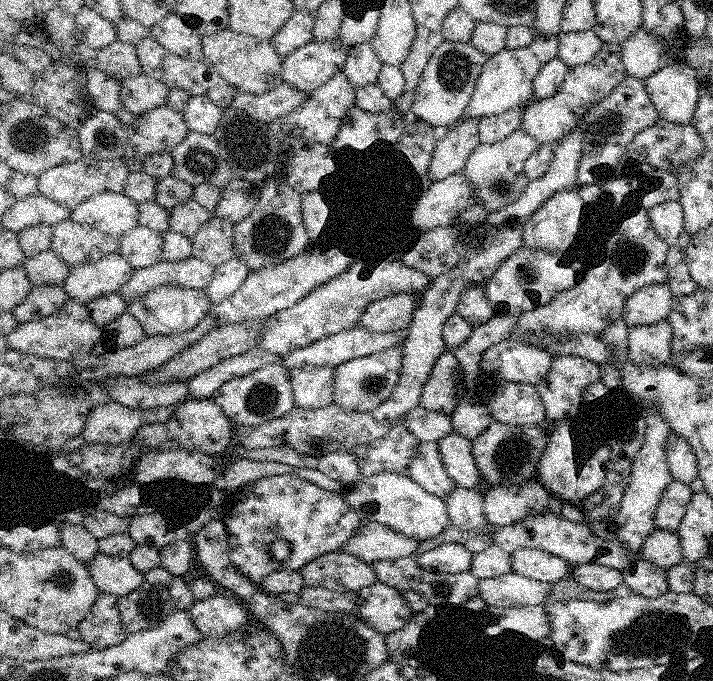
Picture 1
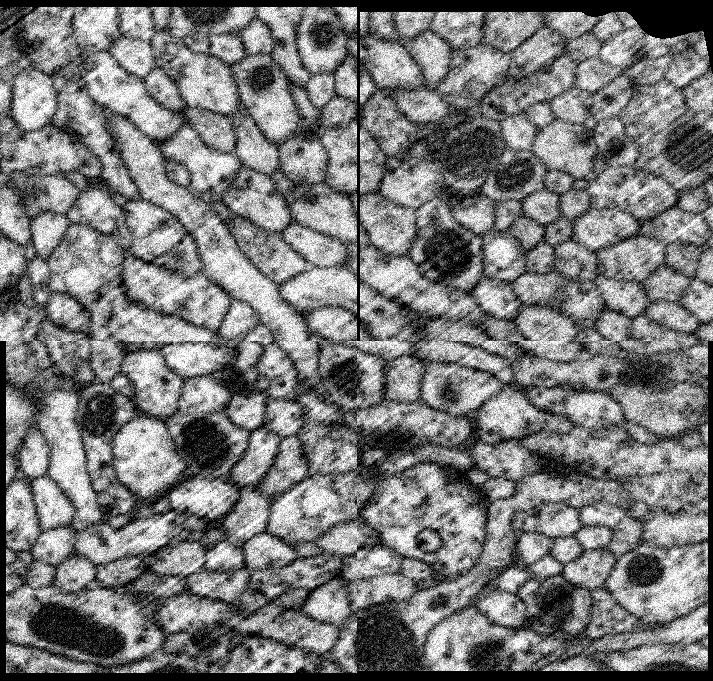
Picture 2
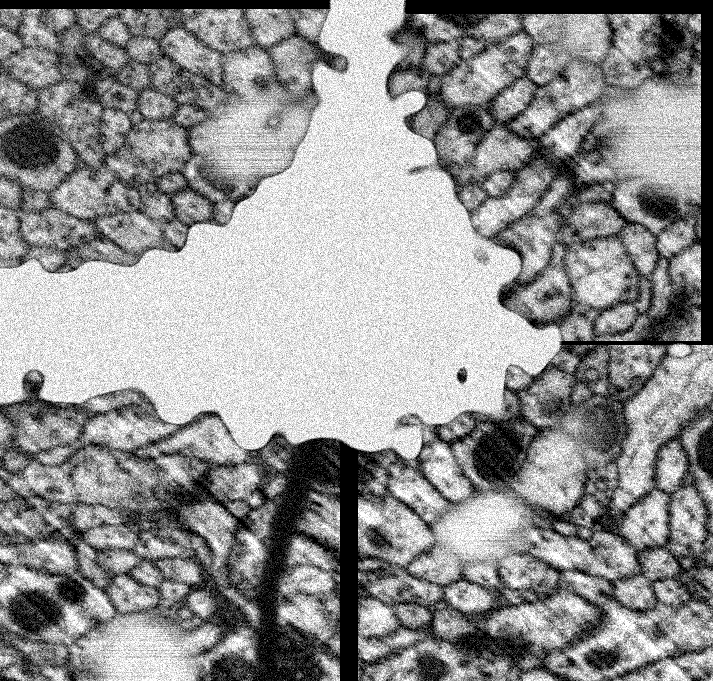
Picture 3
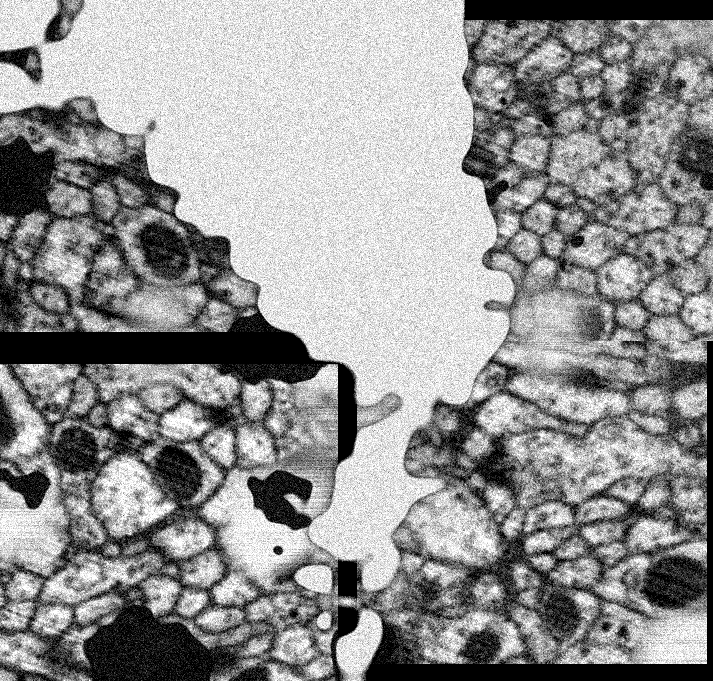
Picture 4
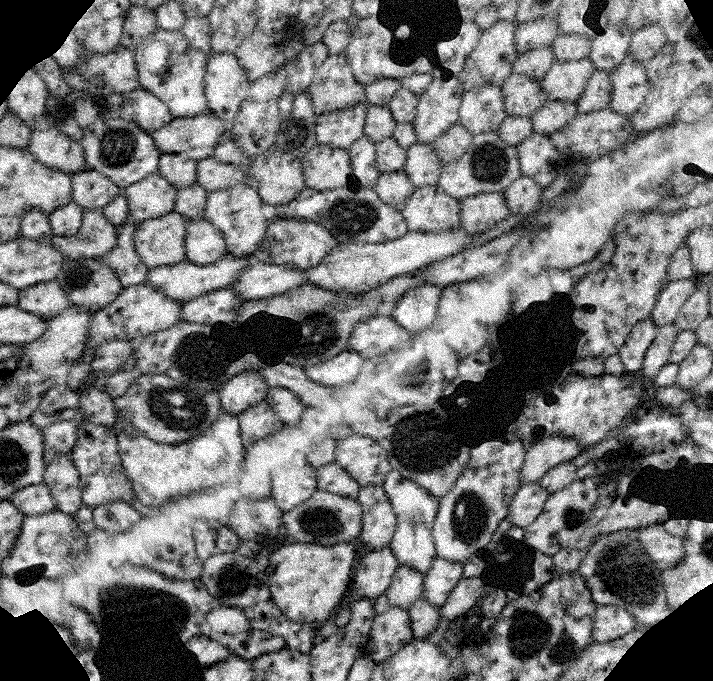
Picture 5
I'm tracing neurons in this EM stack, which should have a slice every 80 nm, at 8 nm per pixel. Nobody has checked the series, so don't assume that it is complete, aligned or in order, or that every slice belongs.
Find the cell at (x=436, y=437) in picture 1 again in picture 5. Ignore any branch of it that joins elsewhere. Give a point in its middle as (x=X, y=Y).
(x=359, y=457)

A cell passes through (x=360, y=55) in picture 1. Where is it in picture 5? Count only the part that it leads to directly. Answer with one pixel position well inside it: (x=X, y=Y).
(x=179, y=171)

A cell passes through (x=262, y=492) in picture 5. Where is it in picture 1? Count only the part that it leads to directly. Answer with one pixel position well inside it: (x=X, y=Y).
(x=511, y=361)

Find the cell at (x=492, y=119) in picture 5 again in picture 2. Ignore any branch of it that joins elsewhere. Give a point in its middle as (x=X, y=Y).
(x=635, y=259)

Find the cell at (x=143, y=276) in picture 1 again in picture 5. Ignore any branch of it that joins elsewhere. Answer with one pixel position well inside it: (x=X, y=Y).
(x=491, y=165)

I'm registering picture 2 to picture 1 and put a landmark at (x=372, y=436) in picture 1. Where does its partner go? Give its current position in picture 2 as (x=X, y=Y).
(x=345, y=427)

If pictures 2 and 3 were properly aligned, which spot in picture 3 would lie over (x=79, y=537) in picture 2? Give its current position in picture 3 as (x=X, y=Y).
(x=628, y=549)

